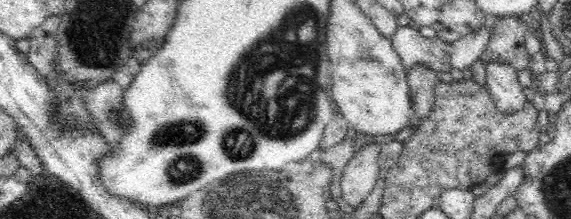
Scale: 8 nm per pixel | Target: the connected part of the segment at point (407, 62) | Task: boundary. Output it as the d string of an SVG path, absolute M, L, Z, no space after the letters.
M484 21L482 28L476 29L472 34L468 34L468 36L464 36L464 38L452 43L444 43L437 37L424 38L418 30L414 30L408 27L408 25L397 25L395 36L391 39L391 44L396 49L396 52L398 52L398 55L400 55L402 65L406 67L406 70L414 63L426 63L428 67L432 67L432 69L438 72L462 71L464 68L470 68L484 54L493 34L492 28L493 26L488 25L488 22Z

